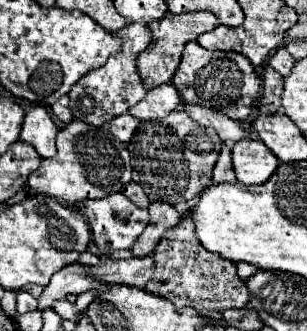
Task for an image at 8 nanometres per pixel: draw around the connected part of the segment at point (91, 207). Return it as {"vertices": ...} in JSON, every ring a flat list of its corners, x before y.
{"vertices":[[113,193,105,199,89,199,85,201,85,217,89,221,93,241,103,253,131,249,131,245,137,241,137,237,143,233,143,229,149,225,149,213,147,209,141,209,133,205,123,193]]}

